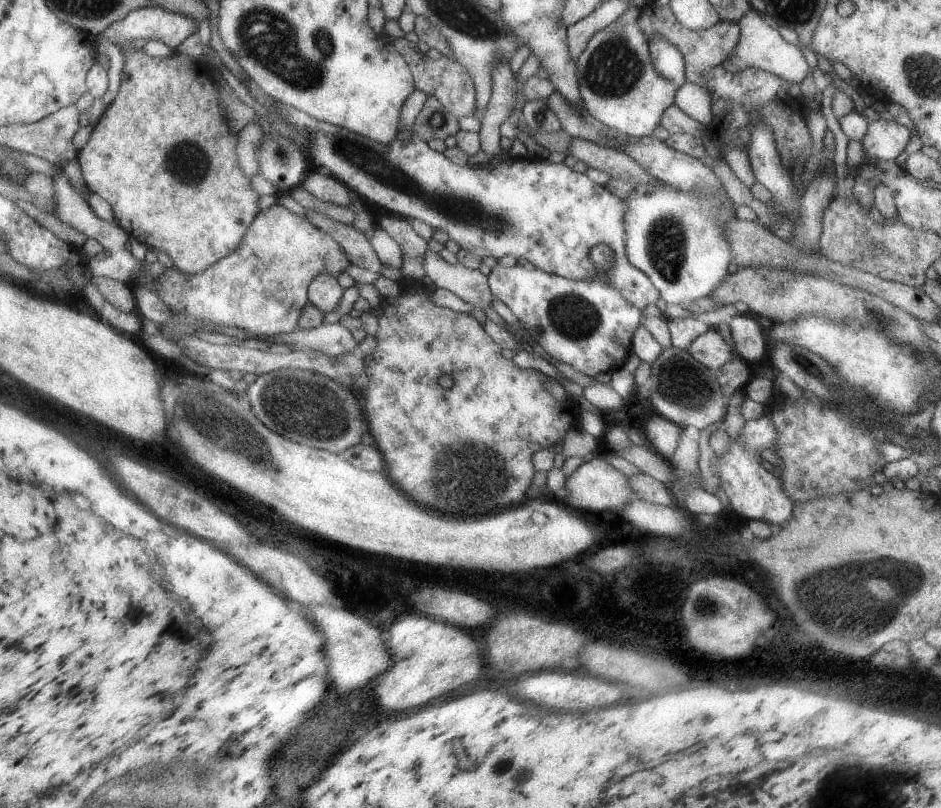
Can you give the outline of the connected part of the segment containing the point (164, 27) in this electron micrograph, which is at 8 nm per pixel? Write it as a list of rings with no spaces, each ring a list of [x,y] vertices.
[[[153,4],[130,12],[124,20],[112,24],[102,36],[118,46],[145,39],[162,40],[178,49],[199,30],[199,23],[186,14],[174,13]]]

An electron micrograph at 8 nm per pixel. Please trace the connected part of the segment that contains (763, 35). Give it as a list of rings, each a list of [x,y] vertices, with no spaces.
[[[751,8],[738,22],[738,26],[741,28],[740,42],[738,42],[734,54],[730,54],[725,63],[729,71],[737,72],[744,68],[761,69],[786,80],[791,85],[801,84],[804,78],[814,71],[806,62],[800,45],[794,46],[794,44],[786,42],[778,30],[774,30],[772,26],[766,24],[764,13]]]

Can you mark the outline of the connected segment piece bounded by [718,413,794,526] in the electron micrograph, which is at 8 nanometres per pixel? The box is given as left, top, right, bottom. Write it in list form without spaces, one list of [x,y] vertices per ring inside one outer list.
[[[765,413],[755,421],[746,421],[740,435],[742,442],[731,442],[730,450],[719,458],[719,472],[723,490],[732,504],[733,510],[748,518],[778,526],[786,526],[791,519],[794,503],[783,493],[778,477],[766,470],[761,463],[760,450],[770,448],[777,439],[772,418]]]

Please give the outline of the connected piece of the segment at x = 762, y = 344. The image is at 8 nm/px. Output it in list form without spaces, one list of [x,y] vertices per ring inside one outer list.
[[[742,309],[729,325],[737,356],[744,360],[751,370],[760,365],[768,349],[768,342],[760,324]]]

